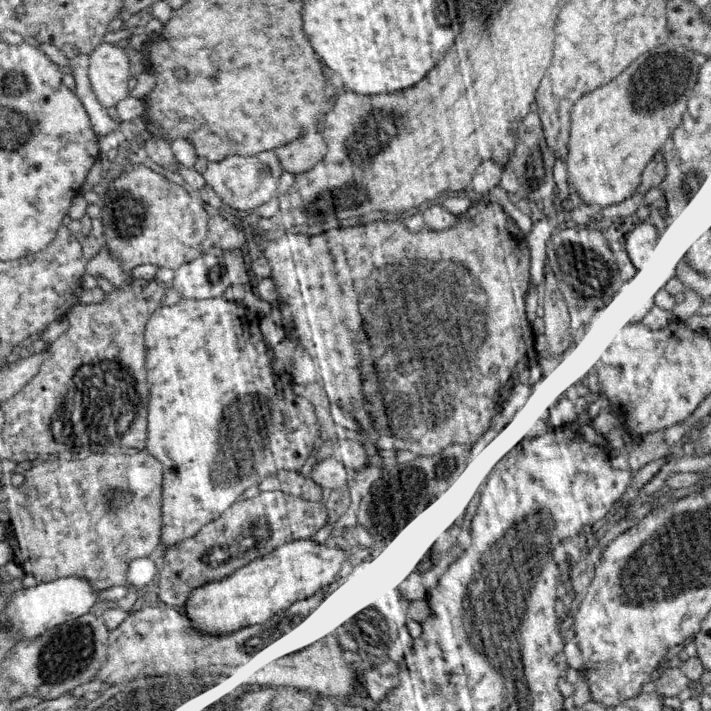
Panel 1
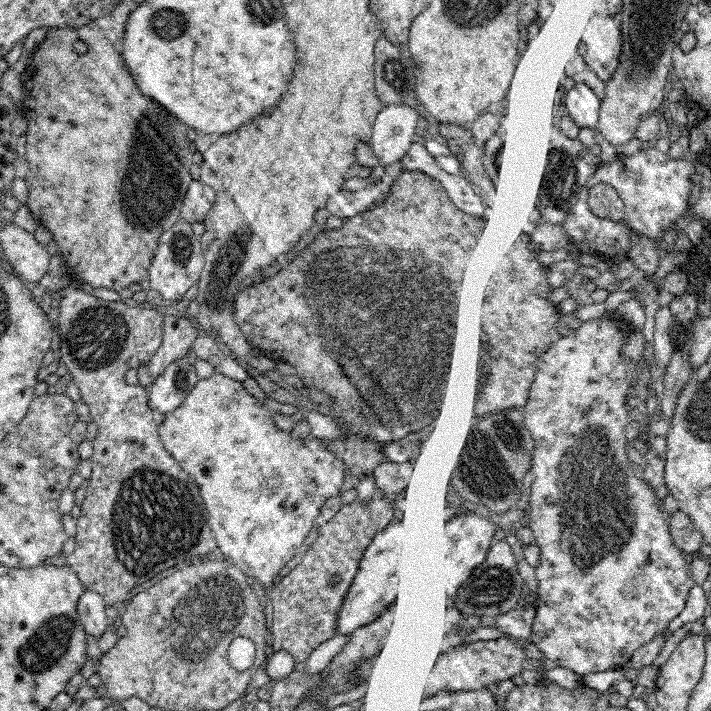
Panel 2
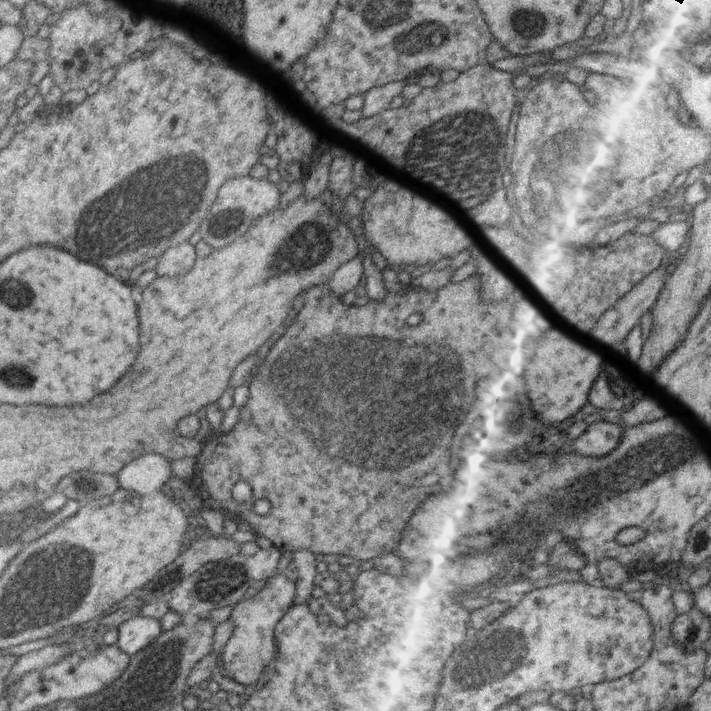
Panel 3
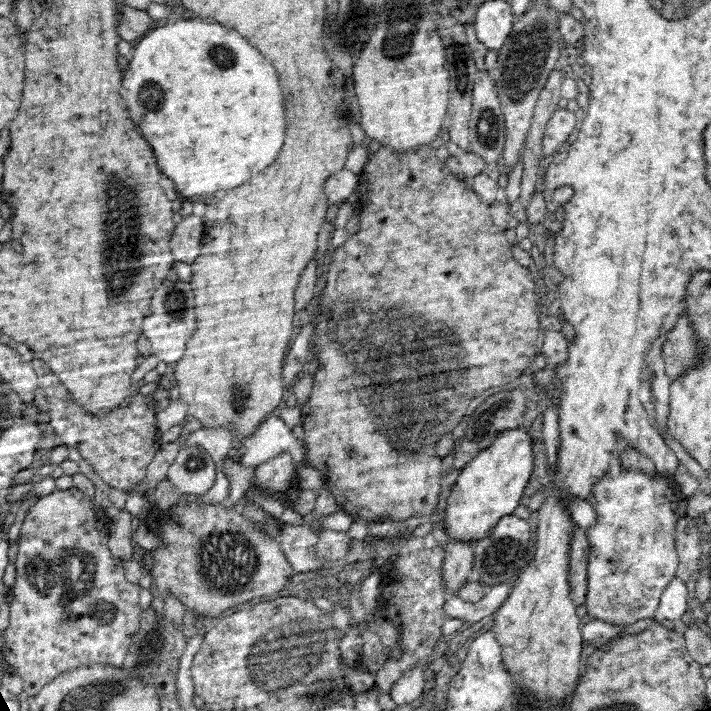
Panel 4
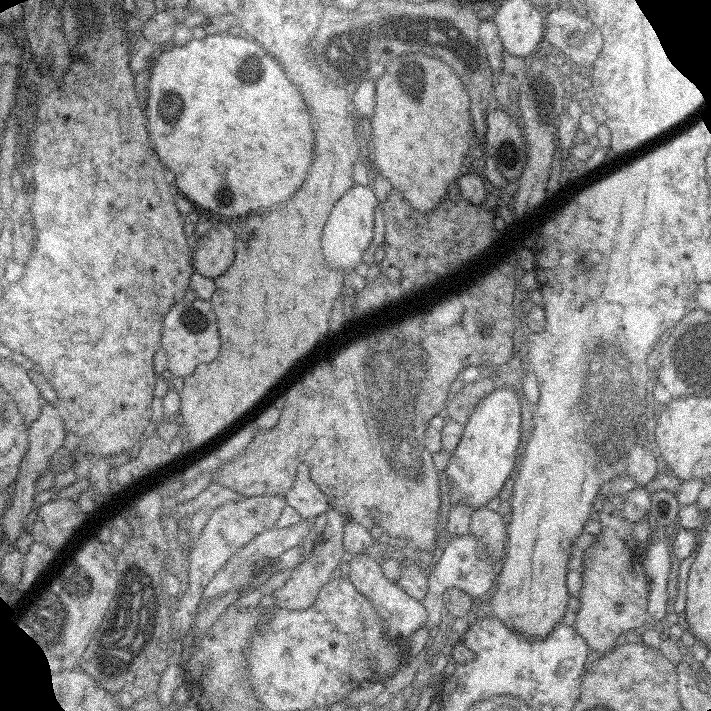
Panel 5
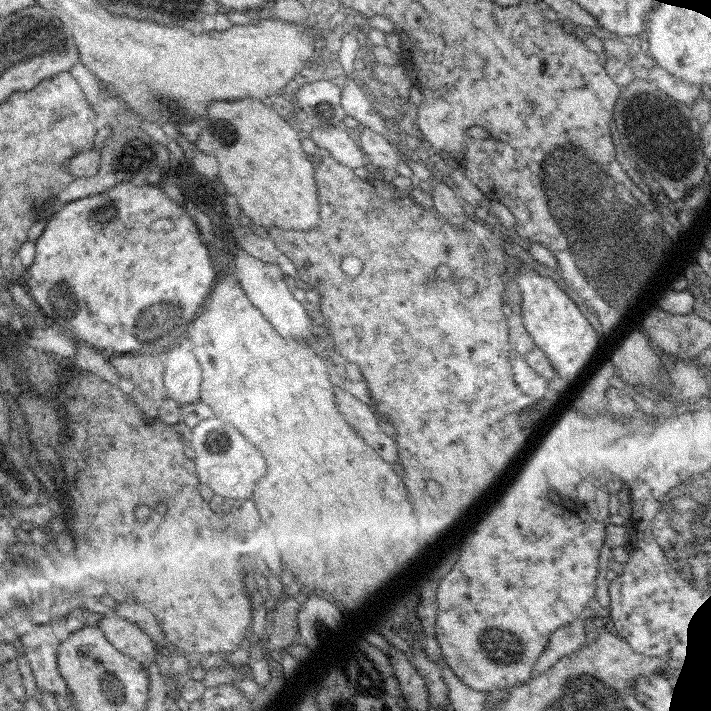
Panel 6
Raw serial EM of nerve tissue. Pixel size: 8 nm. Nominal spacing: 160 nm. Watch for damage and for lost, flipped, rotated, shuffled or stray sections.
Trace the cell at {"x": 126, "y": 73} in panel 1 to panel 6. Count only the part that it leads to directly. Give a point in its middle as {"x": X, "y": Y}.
{"x": 125, "y": 635}

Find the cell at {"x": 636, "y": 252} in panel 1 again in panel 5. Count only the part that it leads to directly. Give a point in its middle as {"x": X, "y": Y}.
{"x": 520, "y": 25}

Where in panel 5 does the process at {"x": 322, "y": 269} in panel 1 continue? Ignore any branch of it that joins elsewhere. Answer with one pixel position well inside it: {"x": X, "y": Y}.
{"x": 360, "y": 396}

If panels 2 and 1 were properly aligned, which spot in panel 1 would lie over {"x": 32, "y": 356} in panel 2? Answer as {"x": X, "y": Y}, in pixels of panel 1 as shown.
{"x": 61, "y": 186}

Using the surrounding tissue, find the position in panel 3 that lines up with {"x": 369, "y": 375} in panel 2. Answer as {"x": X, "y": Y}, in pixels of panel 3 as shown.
{"x": 390, "y": 372}

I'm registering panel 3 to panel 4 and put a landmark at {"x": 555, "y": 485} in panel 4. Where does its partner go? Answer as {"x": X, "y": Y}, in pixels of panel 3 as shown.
{"x": 584, "y": 442}

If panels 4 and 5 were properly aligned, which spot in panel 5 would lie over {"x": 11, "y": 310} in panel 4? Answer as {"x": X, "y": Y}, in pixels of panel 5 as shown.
{"x": 26, "y": 317}

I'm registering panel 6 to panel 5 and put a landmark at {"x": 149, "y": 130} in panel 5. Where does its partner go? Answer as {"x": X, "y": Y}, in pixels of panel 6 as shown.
{"x": 56, "y": 333}

